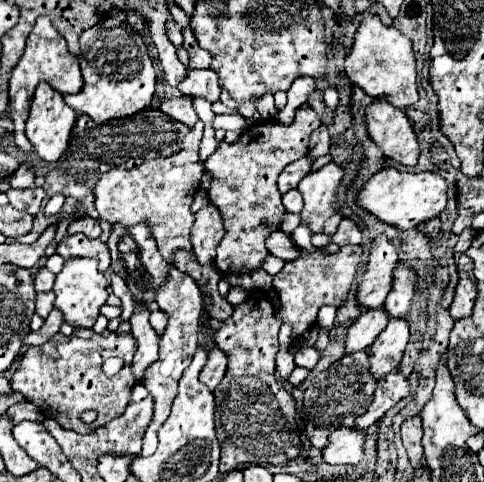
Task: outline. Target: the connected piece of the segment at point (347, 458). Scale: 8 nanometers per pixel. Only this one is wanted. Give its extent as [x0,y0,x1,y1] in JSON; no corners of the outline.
[323,429,365,465]

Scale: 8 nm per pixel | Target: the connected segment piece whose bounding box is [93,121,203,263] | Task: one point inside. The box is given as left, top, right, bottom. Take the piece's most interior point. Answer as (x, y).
(159, 192)

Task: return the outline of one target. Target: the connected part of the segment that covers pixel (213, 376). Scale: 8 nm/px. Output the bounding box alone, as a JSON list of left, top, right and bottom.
[199,347,227,391]

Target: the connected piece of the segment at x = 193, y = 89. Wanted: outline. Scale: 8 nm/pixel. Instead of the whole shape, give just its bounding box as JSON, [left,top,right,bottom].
[178,69,221,103]

